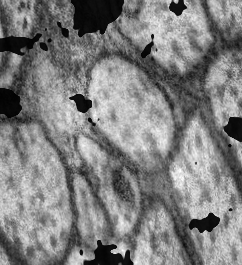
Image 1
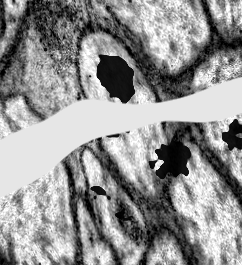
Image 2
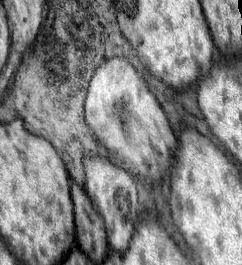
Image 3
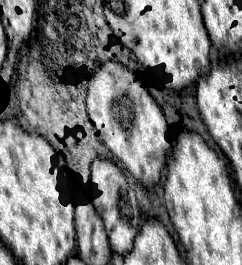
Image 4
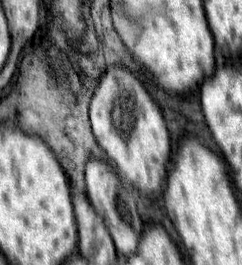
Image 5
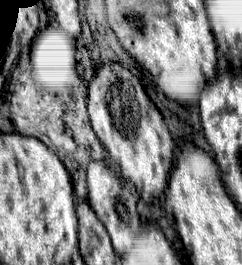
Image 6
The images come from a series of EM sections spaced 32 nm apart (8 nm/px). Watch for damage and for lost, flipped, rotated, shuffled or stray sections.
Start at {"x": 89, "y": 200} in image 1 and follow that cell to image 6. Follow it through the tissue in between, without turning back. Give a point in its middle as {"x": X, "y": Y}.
{"x": 96, "y": 246}

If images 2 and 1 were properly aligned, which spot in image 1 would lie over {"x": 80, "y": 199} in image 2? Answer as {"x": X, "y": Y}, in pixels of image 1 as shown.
{"x": 76, "y": 176}

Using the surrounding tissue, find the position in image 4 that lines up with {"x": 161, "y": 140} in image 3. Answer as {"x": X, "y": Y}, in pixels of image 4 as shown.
{"x": 157, "y": 144}

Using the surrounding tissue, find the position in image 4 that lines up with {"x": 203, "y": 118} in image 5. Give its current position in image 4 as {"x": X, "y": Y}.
{"x": 199, "y": 116}

